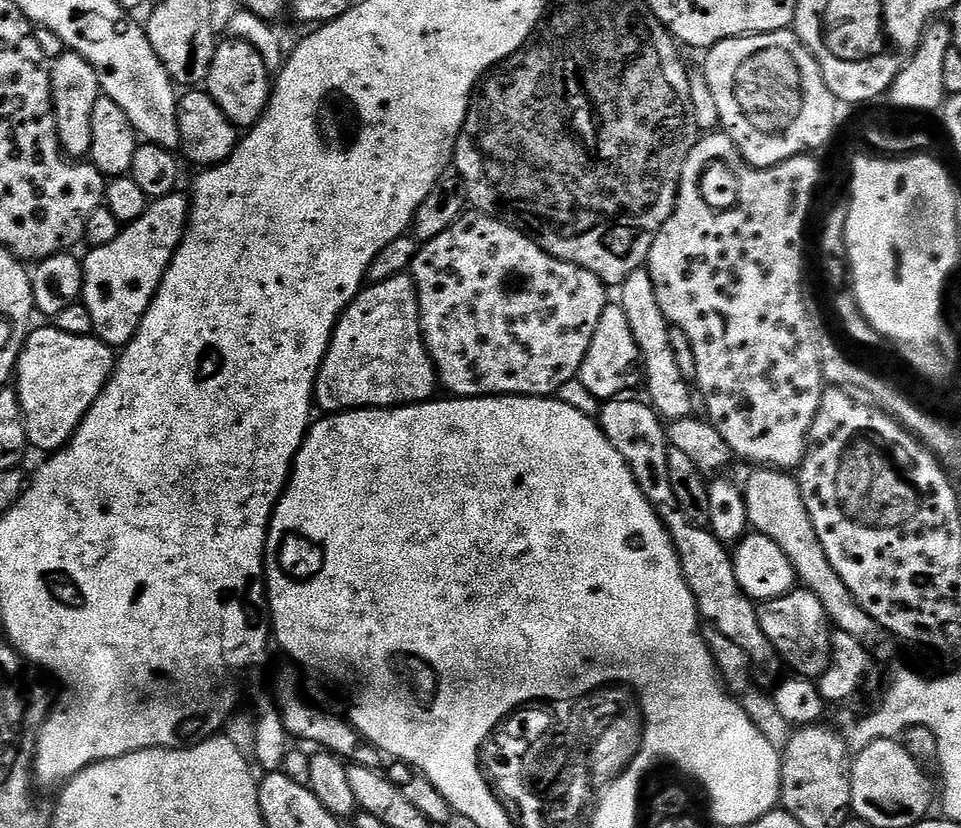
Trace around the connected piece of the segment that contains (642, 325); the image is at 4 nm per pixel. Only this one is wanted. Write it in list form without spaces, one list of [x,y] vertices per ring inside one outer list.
[[[646,270],[630,274],[630,278],[626,278],[626,282],[619,285],[618,292],[620,292],[618,303],[630,322],[634,342],[638,342],[646,389],[648,388],[647,399],[656,409],[657,416],[671,422],[693,415],[691,396],[694,388],[689,377],[687,380],[683,370],[680,369],[680,360],[676,357],[675,346],[672,345],[674,332],[668,319],[662,314],[662,306],[658,306],[658,294],[654,294],[654,282],[650,274]]]

